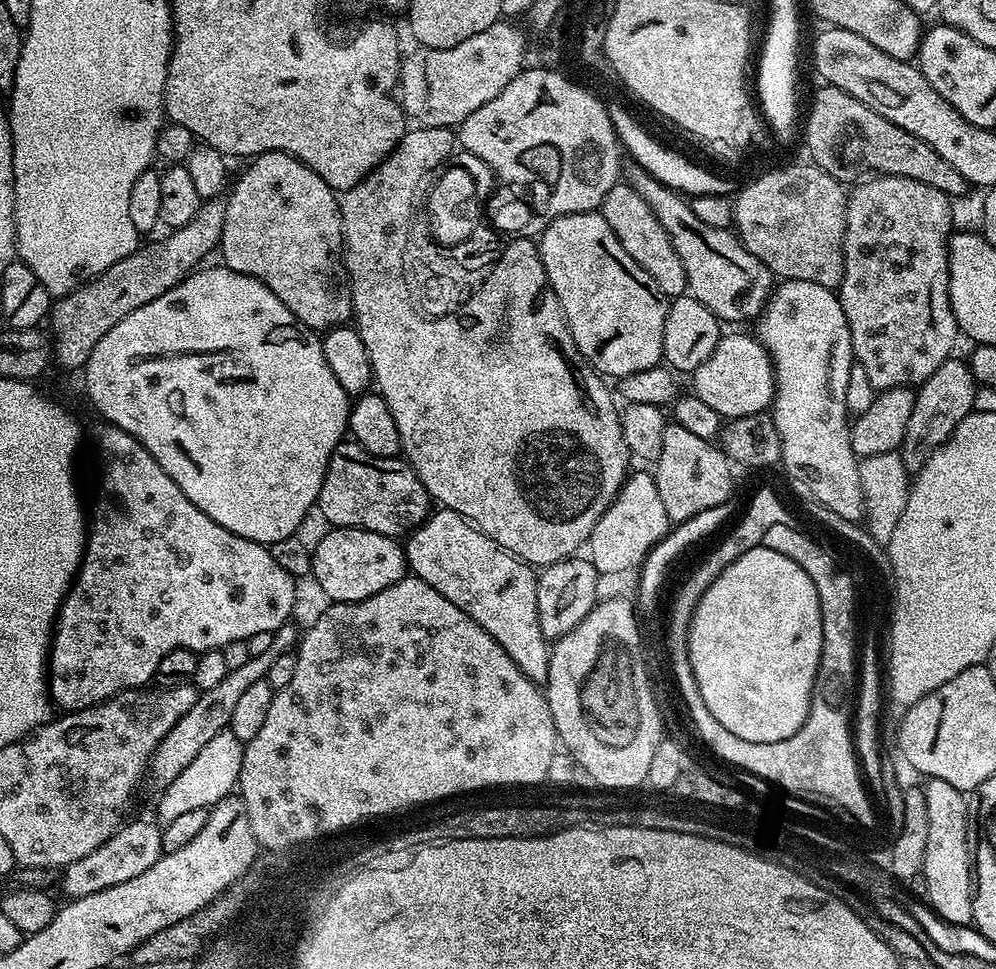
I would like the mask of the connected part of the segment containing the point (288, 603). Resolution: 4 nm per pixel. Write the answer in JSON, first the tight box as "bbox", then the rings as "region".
{"bbox":[48,427,297,713],"region":[[[105,427],[105,432],[100,436],[100,464],[108,468],[104,477],[100,480],[100,493],[97,494],[97,504],[90,508],[90,519],[86,524],[86,539],[84,541],[84,558],[80,561],[80,570],[76,573],[72,587],[64,595],[64,601],[60,604],[60,611],[56,613],[56,623],[52,629],[52,643],[48,653],[48,695],[57,709],[65,713],[77,712],[83,708],[93,708],[95,704],[101,704],[111,696],[117,696],[120,692],[129,692],[131,688],[142,688],[155,677],[158,670],[158,662],[170,654],[175,648],[185,648],[194,653],[214,652],[222,650],[230,642],[235,640],[247,640],[254,634],[263,632],[275,632],[276,629],[289,623],[292,607],[296,604],[297,581],[274,558],[270,558],[267,547],[253,540],[242,538],[214,522],[158,466],[156,459],[144,449],[133,436],[126,434],[126,430]]]}

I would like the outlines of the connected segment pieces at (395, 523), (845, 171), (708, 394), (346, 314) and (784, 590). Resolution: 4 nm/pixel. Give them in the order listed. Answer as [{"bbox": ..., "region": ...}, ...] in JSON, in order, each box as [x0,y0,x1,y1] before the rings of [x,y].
[{"bbox":[318,442,434,538],"region":[[[341,442],[332,451],[318,501],[318,512],[329,520],[332,528],[365,528],[383,536],[404,538],[428,519],[433,508],[434,501],[426,486],[422,486],[416,471],[403,459],[378,458],[355,442]]]},{"bbox":[802,84,970,198],"region":[[[832,84],[820,86],[813,94],[812,105],[808,108],[808,121],[805,124],[803,121],[802,124],[802,140],[803,136],[804,144],[812,155],[809,156],[811,163],[841,182],[856,182],[865,174],[905,176],[918,182],[926,182],[934,186],[934,190],[942,190],[950,198],[963,196],[970,188],[968,181],[962,178],[962,174],[958,174],[958,170],[954,170],[954,166],[950,166],[950,162],[946,162],[946,158],[942,158],[942,154],[938,154],[938,150],[930,150],[930,146],[922,142],[922,138],[902,130],[894,122],[882,118],[882,114],[870,110],[870,106],[858,102],[858,98],[846,94],[846,90],[838,90]]]},{"bbox":[690,332,776,420],"region":[[[744,332],[721,335],[718,346],[714,346],[714,354],[691,373],[690,380],[695,396],[728,420],[768,412],[776,399],[776,371],[772,368],[772,358],[768,349],[749,333],[748,336]]]},{"bbox":[218,152,353,330],"region":[[[263,152],[261,156],[255,157],[249,164],[252,165],[237,180],[235,177],[234,183],[231,185],[230,191],[226,196],[224,206],[226,210],[226,222],[222,226],[222,238],[218,245],[219,255],[224,255],[223,263],[227,268],[235,272],[241,272],[247,276],[257,276],[276,295],[278,302],[282,302],[282,306],[286,306],[286,310],[290,310],[295,314],[308,328],[313,330],[327,330],[347,325],[353,319],[352,289],[349,288],[346,279],[344,231],[342,230],[340,200],[337,193],[326,182],[322,182],[322,178],[318,178],[318,174],[314,174],[314,170],[310,170],[310,166],[306,166],[301,160],[285,152]]]},{"bbox":[688,546,822,744],"region":[[[763,546],[746,550],[744,554],[729,563],[710,587],[700,593],[700,601],[692,609],[692,619],[688,622],[688,657],[690,666],[694,670],[694,678],[698,682],[698,690],[706,702],[706,710],[730,730],[738,738],[746,738],[746,742],[759,744],[777,744],[788,740],[806,722],[808,711],[812,705],[812,698],[816,686],[816,671],[820,665],[822,654],[822,614],[820,613],[820,599],[818,590],[814,590],[814,582],[810,582],[810,574],[798,566],[798,562],[790,562],[786,554],[778,554],[778,550],[770,550]]]}]

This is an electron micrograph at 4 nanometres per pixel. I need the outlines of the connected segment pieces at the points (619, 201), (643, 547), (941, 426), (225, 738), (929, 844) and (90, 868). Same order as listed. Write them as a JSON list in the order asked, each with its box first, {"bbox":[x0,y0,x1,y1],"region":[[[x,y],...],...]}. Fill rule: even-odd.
[{"bbox":[598,182,687,298],"region":[[[617,182],[600,203],[598,211],[606,218],[610,230],[614,230],[618,242],[622,242],[626,254],[630,254],[634,262],[638,262],[638,266],[642,266],[642,270],[646,270],[646,274],[650,274],[650,278],[658,282],[658,290],[662,290],[664,296],[675,298],[687,293],[686,270],[682,270],[682,262],[670,242],[670,234],[666,234],[662,222],[656,217],[654,210],[646,206],[646,198],[642,198],[638,190],[634,190],[627,182]]]},{"bbox":[586,471,670,577],"region":[[[651,471],[635,472],[625,479],[619,494],[610,502],[602,518],[598,518],[586,545],[587,559],[592,561],[597,573],[605,577],[628,572],[631,568],[639,569],[658,541],[670,531],[666,506],[662,506],[655,475]]]},{"bbox":[902,358,978,473],"region":[[[950,358],[930,374],[924,383],[915,389],[916,401],[910,413],[910,422],[906,425],[906,434],[902,445],[902,455],[909,473],[919,472],[926,463],[929,454],[935,448],[941,448],[954,434],[954,430],[974,411],[974,394],[978,387],[972,369],[963,359]]]},{"bbox":[159,730,244,824],"region":[[[225,730],[214,734],[213,740],[202,746],[200,756],[194,758],[190,766],[186,766],[186,770],[177,778],[176,783],[168,785],[164,794],[168,796],[160,800],[159,819],[168,824],[174,822],[174,818],[180,817],[186,810],[209,809],[223,796],[233,795],[240,782],[243,757],[244,744],[238,738],[234,738],[232,732]]]},{"bbox":[922,779,974,924],"region":[[[929,779],[923,785],[926,810],[930,815],[930,835],[926,841],[926,862],[922,873],[924,888],[928,891],[927,903],[951,924],[972,924],[972,893],[974,891],[974,860],[970,855],[970,821],[968,818],[969,801],[965,793],[959,792],[950,782]]]},{"bbox":[63,820,164,900],"region":[[[148,820],[121,823],[116,833],[102,842],[98,850],[90,850],[90,854],[78,858],[78,862],[63,869],[65,897],[77,900],[86,894],[98,894],[98,890],[118,886],[118,882],[130,882],[130,878],[138,878],[138,874],[146,874],[146,870],[150,870],[150,866],[154,866],[154,862],[164,855],[162,828],[159,823],[156,824]]]}]

